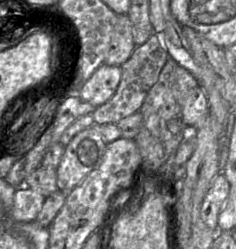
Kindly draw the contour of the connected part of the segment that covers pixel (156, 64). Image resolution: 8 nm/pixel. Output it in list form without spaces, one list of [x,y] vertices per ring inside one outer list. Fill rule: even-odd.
[[[155,33],[143,45],[137,46],[130,58],[121,65],[121,81],[115,94],[106,103],[96,107],[93,112],[94,121],[97,124],[118,123],[121,119],[139,111],[168,58],[167,50]]]

